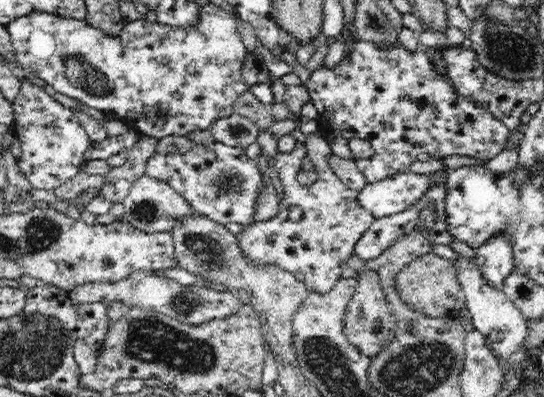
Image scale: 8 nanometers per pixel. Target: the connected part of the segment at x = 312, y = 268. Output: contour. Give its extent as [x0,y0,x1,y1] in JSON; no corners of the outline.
[235,131,375,293]

